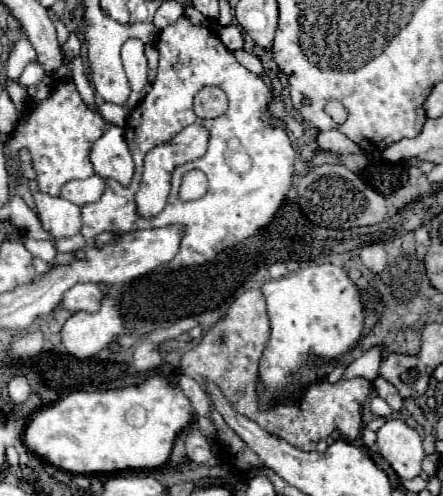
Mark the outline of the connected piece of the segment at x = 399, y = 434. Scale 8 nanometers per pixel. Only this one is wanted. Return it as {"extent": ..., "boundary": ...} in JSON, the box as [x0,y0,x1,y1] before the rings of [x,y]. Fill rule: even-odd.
{"extent":[377,419,425,479],"boundary":[[[389,419],[377,431],[377,445],[381,457],[393,467],[399,479],[413,479],[421,473],[421,459],[425,455],[421,437],[401,419]]]}

